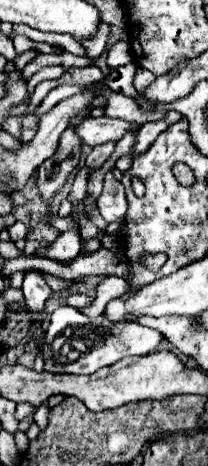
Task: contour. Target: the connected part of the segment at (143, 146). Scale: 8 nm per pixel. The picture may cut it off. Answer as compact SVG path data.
M170 111L164 119L142 125L140 131L138 131L138 135L136 135L136 141L134 141L134 147L132 147L130 157L140 155L142 151L148 151L148 147L154 143L154 139L156 139L156 137L158 137L158 135L160 135L160 133L162 133L170 123L174 123L174 121L180 119L180 117L182 117L182 115L180 115L178 111Z

